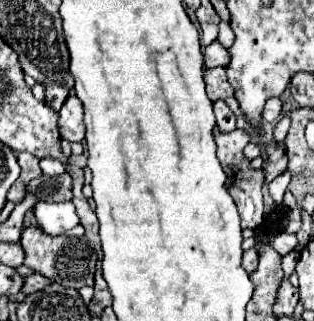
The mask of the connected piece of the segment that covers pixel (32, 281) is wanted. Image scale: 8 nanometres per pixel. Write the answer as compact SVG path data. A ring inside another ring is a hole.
M34 272L34 274L30 274L30 276L26 276L26 278L24 278L22 292L24 292L24 294L38 292L38 290L42 290L46 284L50 284L50 280L46 280L40 272Z

